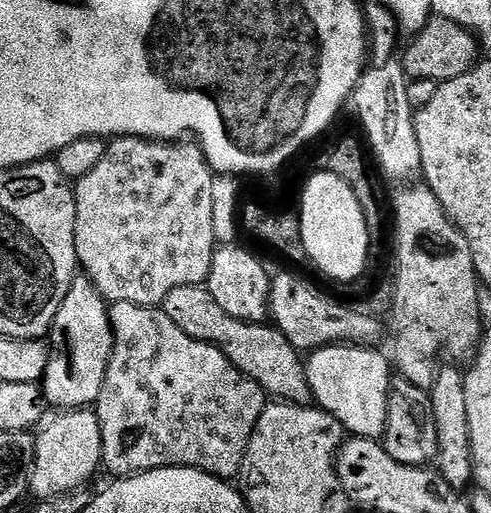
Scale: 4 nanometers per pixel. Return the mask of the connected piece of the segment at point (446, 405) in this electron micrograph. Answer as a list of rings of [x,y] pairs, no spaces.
[[[440,365],[439,372],[435,375],[435,383],[429,391],[433,400],[433,417],[437,424],[437,444],[439,445],[437,472],[453,489],[460,492],[466,491],[466,486],[475,482],[475,461],[473,444],[469,436],[469,411],[465,405],[464,377],[464,371],[458,365]]]

